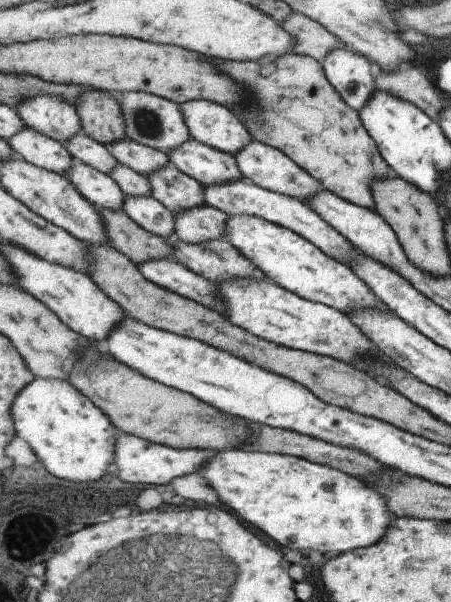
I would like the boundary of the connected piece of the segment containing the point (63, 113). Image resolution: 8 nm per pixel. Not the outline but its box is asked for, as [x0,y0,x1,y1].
[17,93,83,144]

